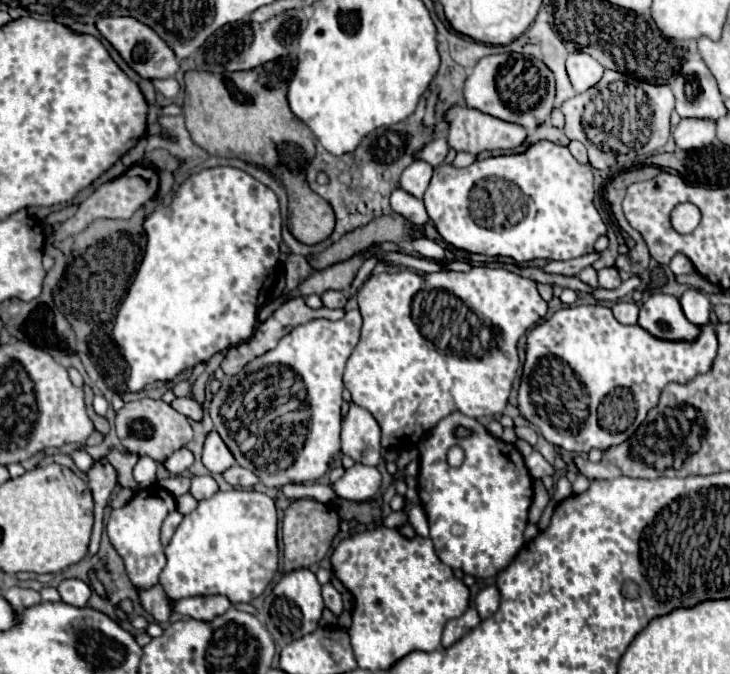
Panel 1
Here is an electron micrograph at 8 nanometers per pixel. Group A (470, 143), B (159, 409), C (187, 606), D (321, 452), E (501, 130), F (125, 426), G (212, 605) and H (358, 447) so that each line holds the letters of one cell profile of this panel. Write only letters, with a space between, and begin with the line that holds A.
A E
B F
C G
D
H

